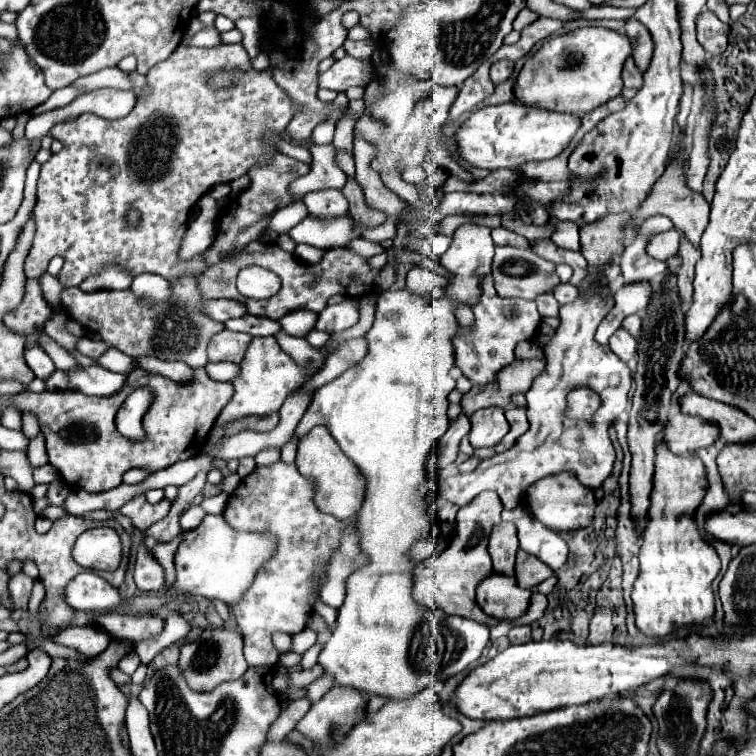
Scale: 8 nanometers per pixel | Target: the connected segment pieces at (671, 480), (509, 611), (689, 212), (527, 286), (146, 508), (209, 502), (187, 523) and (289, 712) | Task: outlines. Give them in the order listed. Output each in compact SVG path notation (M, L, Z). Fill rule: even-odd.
M661 440L655 458L649 522L641 536L641 572L633 586L637 628L649 638L667 638L679 626L701 624L715 614L711 582L719 574L719 556L693 520L707 492L707 472L699 458L675 456Z
M493 572L477 586L475 600L485 614L493 618L519 618L529 606L531 590L519 588L517 580L507 574Z
M675 164L667 166L663 176L655 182L655 186L652 186L651 194L639 206L639 210L633 212L629 228L639 228L643 224L643 220L647 220L647 218L651 218L655 214L667 216L681 234L685 234L691 242L699 244L701 234L703 234L703 230L705 230L707 222L709 222L709 204L705 202L703 196L699 196L699 194L695 194L693 190L687 188L685 178L683 178L683 166L675 166Z
M497 246L495 258L493 258L493 276L495 276L495 290L499 296L515 296L525 300L535 300L535 296L551 292L559 278L555 274L555 264L549 260L539 258L531 250L515 248L515 246Z
M141 494L139 498L133 498L131 502L127 502L119 512L127 518L131 518L133 526L137 526L141 532L145 532L151 524L155 524L157 520L165 518L167 512L171 508L171 502L167 498L163 498L161 502L157 504L149 504L145 500L145 496Z
M225 492L220 493L212 498L205 499L200 506L207 514L222 514L228 502L229 495Z
M191 504L183 514L181 514L181 528L183 530L193 530L201 524L201 520L205 518L205 512L197 506L197 504Z
M299 698L295 702L289 702L289 706L271 724L271 730L267 732L267 742L283 740L295 728L295 724L309 712L309 708L311 708L311 704L307 698Z

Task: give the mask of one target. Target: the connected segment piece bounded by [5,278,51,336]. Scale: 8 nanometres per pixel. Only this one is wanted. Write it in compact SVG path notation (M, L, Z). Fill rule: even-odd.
M27 280L27 292L23 302L5 316L5 326L19 332L19 334L33 334L37 326L45 326L47 318L51 318L51 308L45 302L39 280Z

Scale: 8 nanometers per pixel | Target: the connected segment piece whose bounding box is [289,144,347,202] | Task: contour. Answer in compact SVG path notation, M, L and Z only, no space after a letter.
M311 144L311 169L305 176L291 182L289 196L293 202L301 200L307 192L323 190L323 188L341 188L347 182L345 172L335 162L335 146L315 146Z

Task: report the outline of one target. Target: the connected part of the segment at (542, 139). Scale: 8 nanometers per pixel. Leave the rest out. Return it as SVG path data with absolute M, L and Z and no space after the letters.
M512 98L508 102L485 106L481 110L478 104L457 130L457 142L461 148L461 156L473 166L487 170L519 168L529 160L547 160L561 154L579 130L579 126L579 114L539 110L539 106L523 106Z

